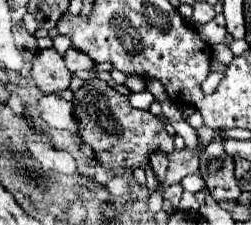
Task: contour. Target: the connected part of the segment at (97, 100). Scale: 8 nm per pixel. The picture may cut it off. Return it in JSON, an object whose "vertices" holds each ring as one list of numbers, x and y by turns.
{"vertices":[[88,80,72,98,74,118,78,122,78,138,94,150,94,158,112,172,134,172,150,166,150,156,158,150,174,152,174,138,164,130,164,124,148,110,130,106,128,98,116,92,104,80]]}

